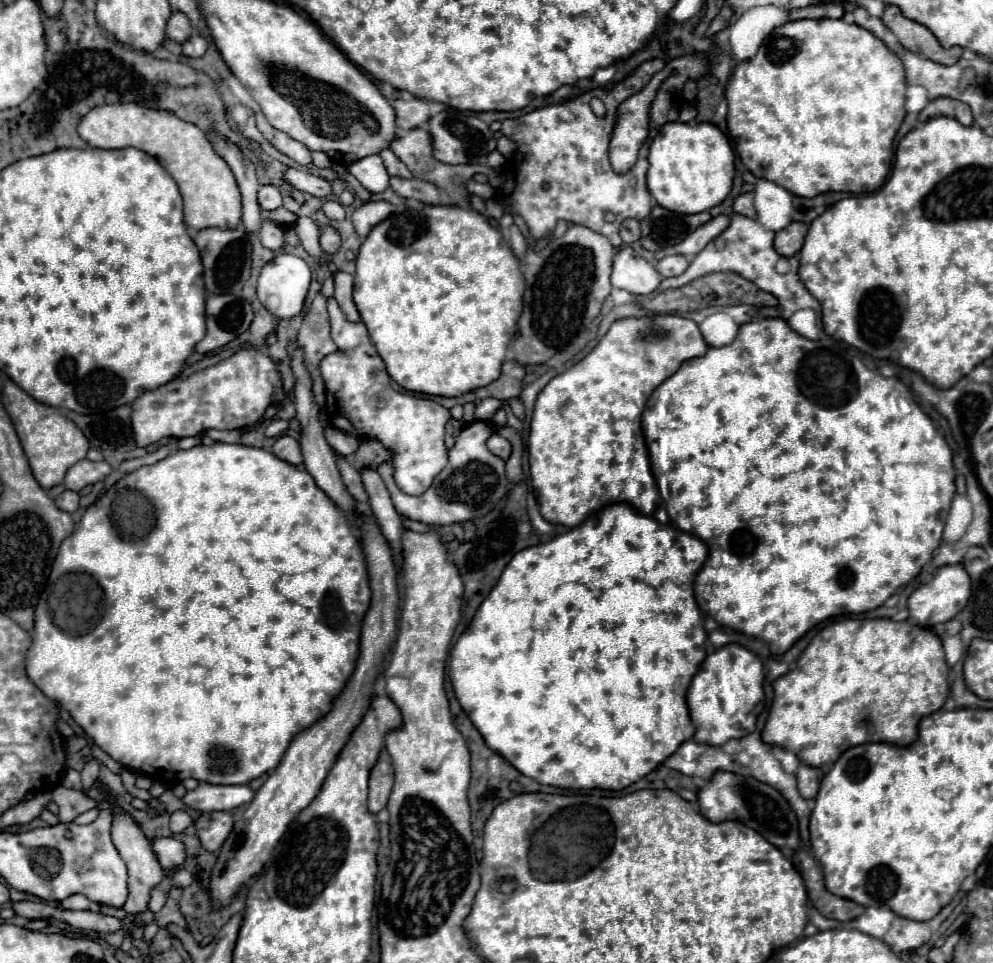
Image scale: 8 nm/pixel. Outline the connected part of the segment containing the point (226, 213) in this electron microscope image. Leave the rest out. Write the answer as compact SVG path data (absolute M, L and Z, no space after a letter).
M137 102L105 104L93 108L79 122L79 136L91 148L139 148L153 158L173 176L183 196L185 224L193 230L211 226L231 228L241 222L241 192L227 162L213 150L205 132L195 124L177 118L171 110L155 110Z

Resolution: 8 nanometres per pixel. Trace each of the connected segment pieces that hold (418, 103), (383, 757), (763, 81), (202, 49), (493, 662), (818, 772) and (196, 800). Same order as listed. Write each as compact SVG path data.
M397 98L393 102L393 108L395 108L395 124L405 132L415 126L425 124L427 118L431 116L427 102L421 98L411 98L411 100Z
M381 750L379 760L375 762L375 766L371 768L371 774L369 774L369 810L373 814L377 814L379 810L383 810L387 806L391 786L393 786L391 758L385 750Z
M821 18L821 20L793 20L787 22L779 28L775 28L765 42L759 46L759 52L751 58L741 62L735 70L733 76L729 80L727 86L727 102L729 102L729 114L727 114L727 128L729 128L729 136L735 144L735 150L741 158L741 162L745 164L745 168L749 172L753 172L757 178L763 180L771 180L771 182L779 182L779 186L783 186L785 190L793 192L795 196L803 196L803 198L813 198L817 194L823 192L851 192L851 194L865 194L865 192L873 192L879 186L883 186L889 170L891 170L891 162L893 162L893 138L905 118L905 90L907 90L907 82L905 82L905 72L903 72L903 64L899 62L899 58L869 30L857 26L857 24L849 24L845 20L833 20L833 18Z
M191 36L181 46L183 46L183 54L191 56L191 58L199 58L207 52L207 40L201 38L201 36Z
M609 504L599 512L591 514L577 528L571 528L569 532L559 534L545 544L517 552L505 566L495 588L477 608L467 630L459 636L457 644L451 650L449 662L449 676L455 696L461 708L471 716L475 728L483 734L487 746L497 754L505 756L521 774L541 784L573 790L623 790L645 774L649 774L653 768L657 768L665 758L669 758L681 742L693 736L685 694L693 674L705 660L705 650L701 646L705 646L707 642L703 616L693 596L693 580L707 556L709 548L697 536L687 534L675 528L673 524L659 524L655 518L645 516L627 504Z
M801 764L797 770L799 794L803 794L803 798L815 798L815 794L819 792L821 778L823 778L823 768L813 768L813 766Z
M199 782L199 786L195 790L187 790L181 800L185 806L199 812L229 812L241 804L251 802L253 790L249 786L213 786L207 782Z

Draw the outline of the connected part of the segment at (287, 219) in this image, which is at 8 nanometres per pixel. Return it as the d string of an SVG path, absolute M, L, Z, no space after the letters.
M273 210L273 212L267 212L267 218L275 218L275 222L279 222L281 226L289 226L297 220L295 214L291 214L289 210Z

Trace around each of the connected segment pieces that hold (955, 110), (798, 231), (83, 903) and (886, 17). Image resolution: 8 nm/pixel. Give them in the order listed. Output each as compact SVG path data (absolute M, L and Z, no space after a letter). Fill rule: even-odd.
M935 98L935 100L931 100L919 112L919 122L927 122L929 118L935 118L935 116L951 116L951 118L957 118L965 126L973 124L973 116L971 116L969 106L965 102L959 102L959 100L953 100L953 98Z
M791 222L789 226L785 226L775 234L775 250L787 258L799 254L805 242L805 234L807 234L807 226L803 222Z
M71 894L71 896L67 896L65 900L61 900L61 906L65 910L91 910L91 912L99 912L101 910L101 906L97 902L89 900L83 894Z
M887 6L885 14L883 14L883 24L899 38L899 42L911 50L911 52L919 52L925 58L931 58L933 62L939 64L955 64L961 54L963 48L961 46L953 46L953 48L943 48L939 44L939 40L931 34L929 28L925 28L923 24L917 24L909 18L903 16L903 12L899 10L899 6Z

